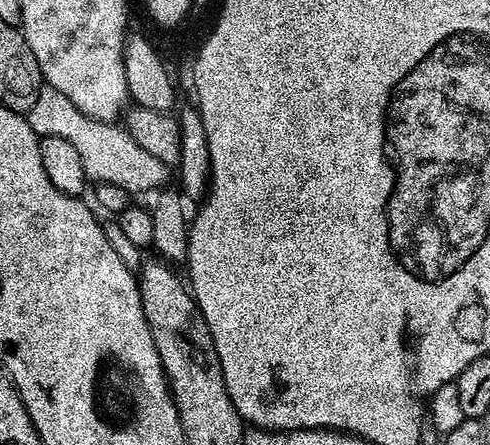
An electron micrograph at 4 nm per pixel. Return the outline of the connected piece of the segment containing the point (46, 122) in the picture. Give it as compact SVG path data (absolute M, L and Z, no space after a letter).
M44 84L33 103L33 108L25 115L26 121L35 135L63 137L77 149L81 157L81 165L85 165L88 180L95 183L119 185L129 193L135 191L158 192L167 179L168 164L157 161L137 141L133 141L131 134L122 126L115 123L105 123L81 113L69 97Z

